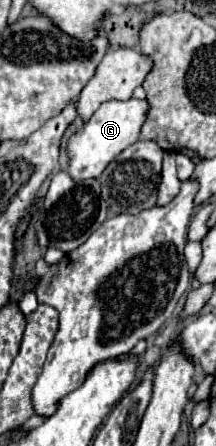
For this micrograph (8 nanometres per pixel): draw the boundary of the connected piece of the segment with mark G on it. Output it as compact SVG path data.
M136 97L128 101L108 101L100 105L100 109L90 117L90 121L86 121L82 129L68 141L68 157L70 157L68 165L72 177L76 177L76 181L84 177L98 177L114 157L118 157L128 145L138 141L140 129L148 119L148 111L150 111L148 99Z

